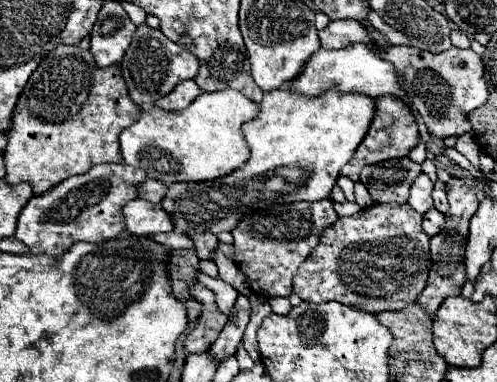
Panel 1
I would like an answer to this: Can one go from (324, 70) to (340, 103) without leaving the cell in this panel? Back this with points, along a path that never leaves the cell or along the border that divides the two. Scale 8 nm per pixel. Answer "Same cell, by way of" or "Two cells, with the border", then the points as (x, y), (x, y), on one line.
Two cells, with the border (290, 89), (312, 97), (319, 96), (319, 94), (322, 94), (322, 91), (333, 89), (342, 93), (354, 92), (365, 94), (365, 96), (376, 99)

